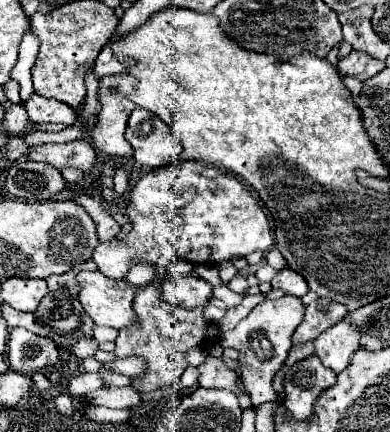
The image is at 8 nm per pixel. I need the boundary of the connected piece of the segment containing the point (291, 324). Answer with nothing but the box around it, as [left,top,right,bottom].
[220,294,304,406]

